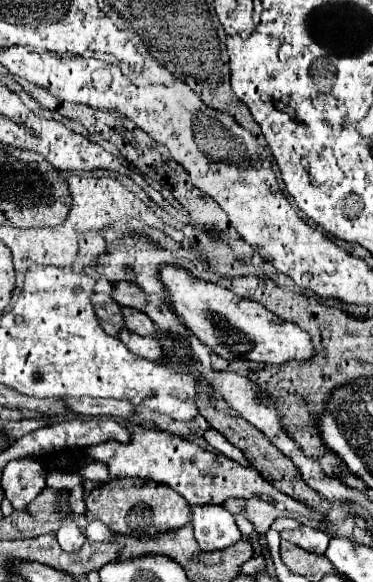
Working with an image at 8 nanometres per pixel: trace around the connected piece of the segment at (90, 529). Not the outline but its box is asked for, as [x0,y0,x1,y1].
[86,521,116,543]

